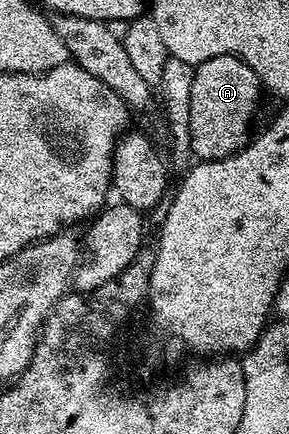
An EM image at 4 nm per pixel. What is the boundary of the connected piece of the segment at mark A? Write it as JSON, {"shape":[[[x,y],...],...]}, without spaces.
{"shape":[[[213,56],[194,67],[189,114],[191,148],[198,161],[228,158],[247,145],[261,94],[258,74],[240,56]]]}

